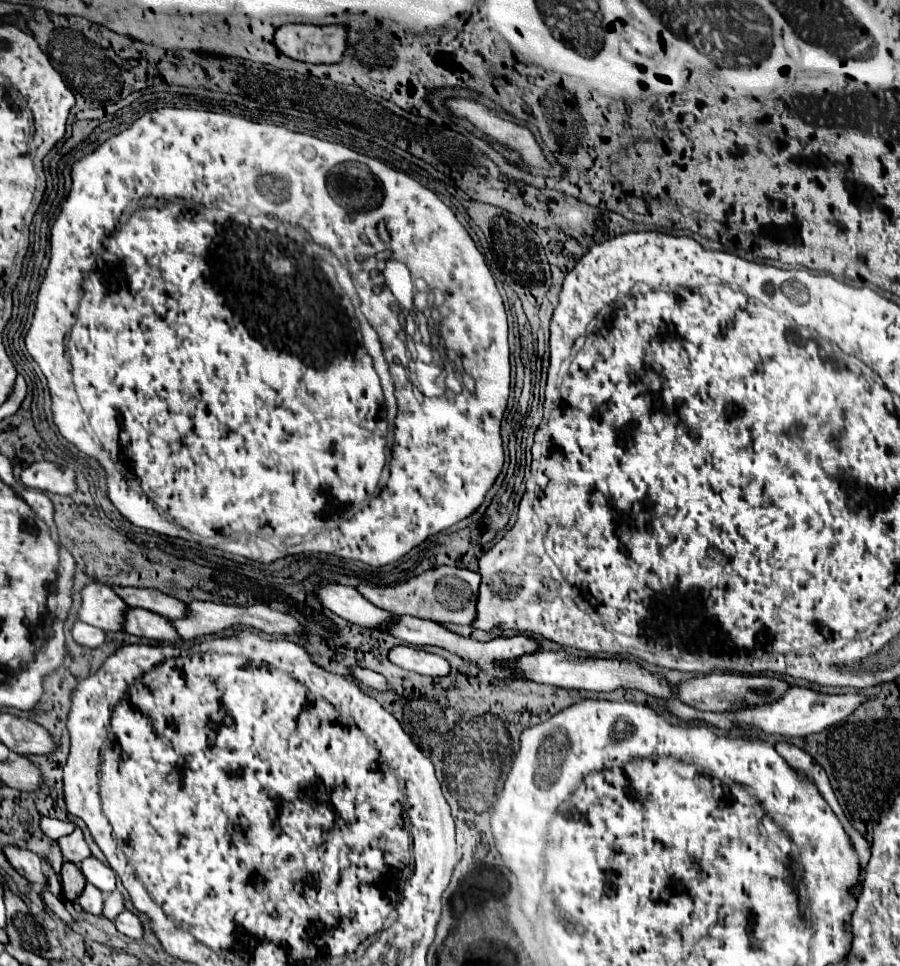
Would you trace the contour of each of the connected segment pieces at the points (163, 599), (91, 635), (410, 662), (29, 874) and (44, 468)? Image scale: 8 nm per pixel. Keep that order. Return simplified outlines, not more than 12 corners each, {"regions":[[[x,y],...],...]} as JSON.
{"regions":[[[111,587],[127,605],[167,619],[183,617],[187,605],[157,589]],[[75,621],[71,635],[83,647],[103,645],[105,633]],[[393,647],[389,659],[419,675],[445,677],[447,659],[419,647]],[[5,845],[11,867],[31,883],[47,885],[41,859],[23,847]],[[51,461],[21,471],[25,487],[75,493],[75,473]]]}

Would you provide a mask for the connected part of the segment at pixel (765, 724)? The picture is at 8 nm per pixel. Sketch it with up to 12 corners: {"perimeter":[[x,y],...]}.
{"perimeter":[[789,689],[777,703],[735,713],[701,713],[663,699],[683,721],[757,725],[805,737],[845,721],[871,697]]}

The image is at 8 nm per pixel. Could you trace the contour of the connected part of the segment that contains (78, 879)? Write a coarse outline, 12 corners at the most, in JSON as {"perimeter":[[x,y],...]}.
{"perimeter":[[63,863],[63,899],[75,901],[83,891],[83,873]]}

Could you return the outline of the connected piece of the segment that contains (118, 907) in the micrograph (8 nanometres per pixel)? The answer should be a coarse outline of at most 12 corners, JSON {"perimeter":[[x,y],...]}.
{"perimeter":[[119,891],[103,895],[103,911],[107,919],[115,919],[123,911]]}

